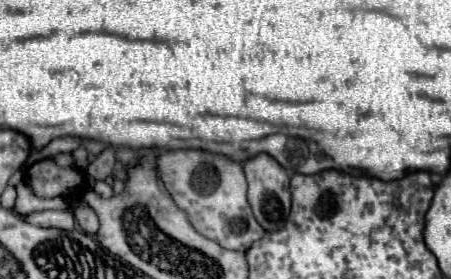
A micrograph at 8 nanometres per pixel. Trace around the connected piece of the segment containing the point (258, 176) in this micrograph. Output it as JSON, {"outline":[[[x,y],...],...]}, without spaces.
{"outline":[[[261,154],[261,156],[255,156],[255,158],[247,160],[243,164],[243,168],[245,168],[247,184],[249,184],[247,200],[249,200],[249,206],[253,210],[253,216],[265,228],[265,232],[277,232],[277,230],[281,230],[285,226],[289,210],[291,210],[289,176],[287,176],[287,172],[269,154]]]}

